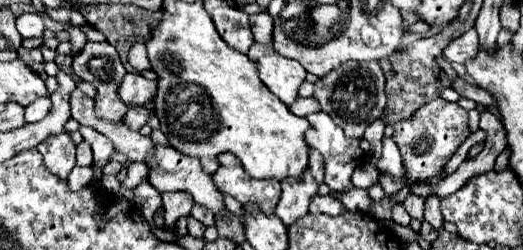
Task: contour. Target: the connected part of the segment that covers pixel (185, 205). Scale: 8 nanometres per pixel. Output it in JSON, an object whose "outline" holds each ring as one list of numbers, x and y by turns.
{"outline":[[166,192,162,194,162,202,164,202,168,226,174,224,182,216,190,216,190,210,194,206,192,196,188,196,186,192]]}

